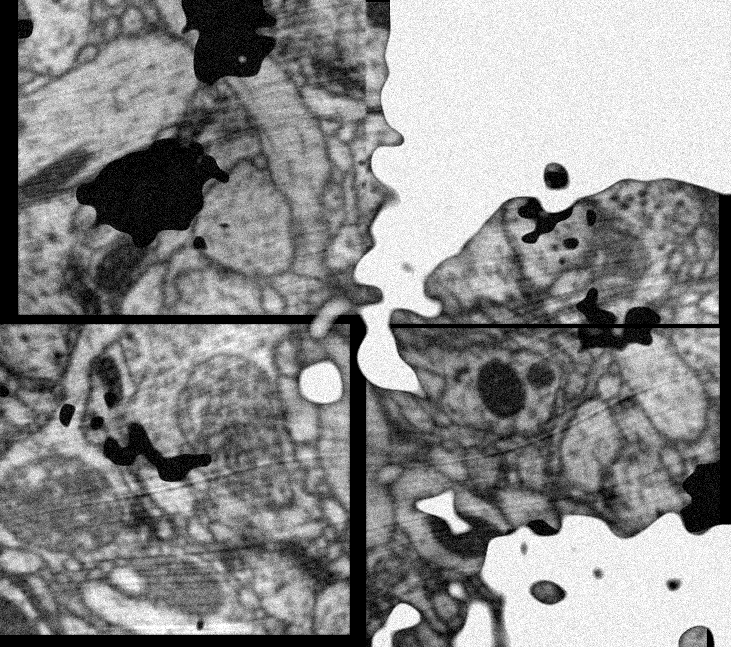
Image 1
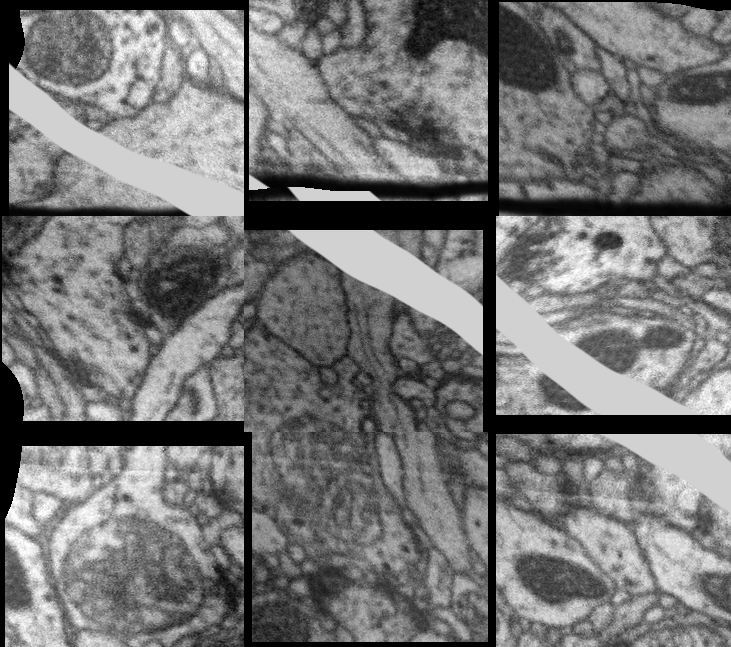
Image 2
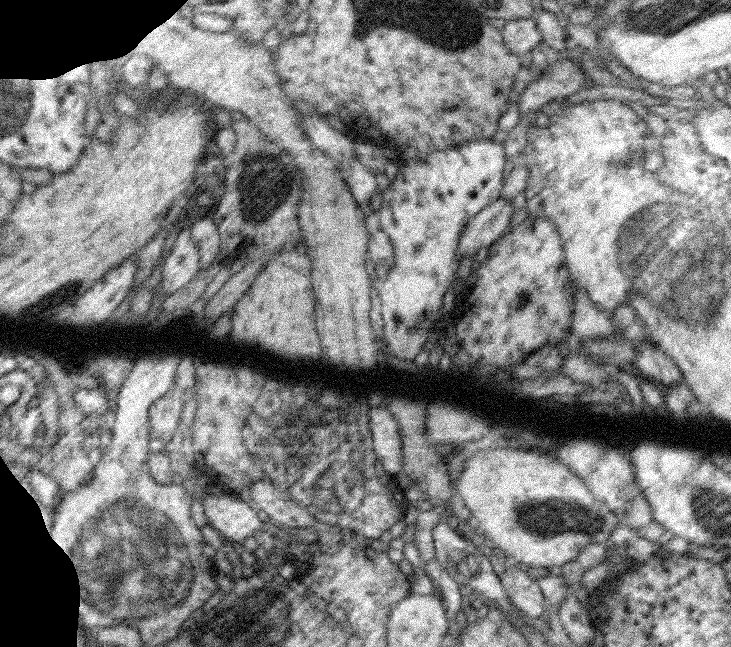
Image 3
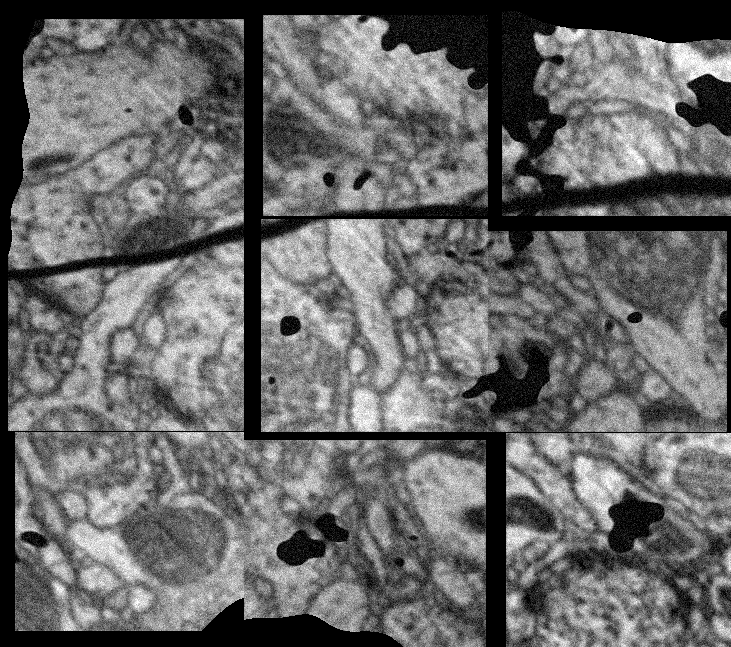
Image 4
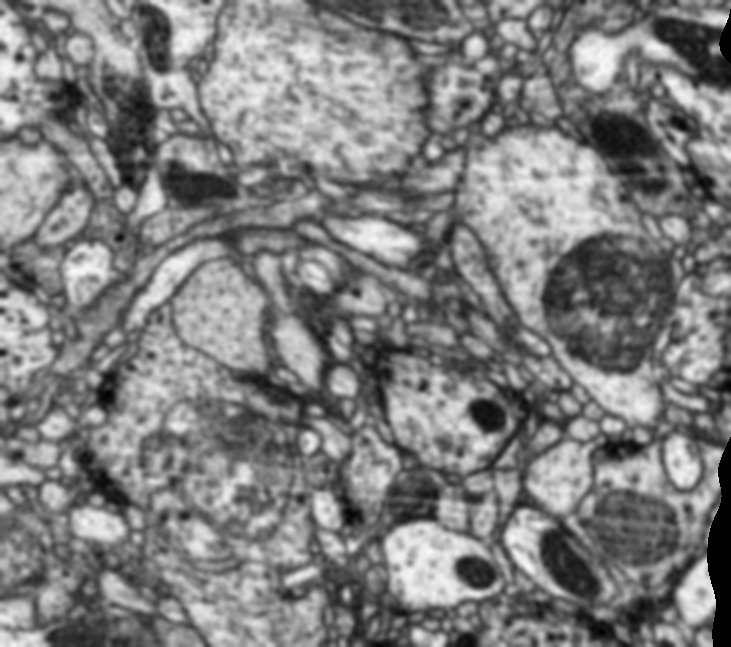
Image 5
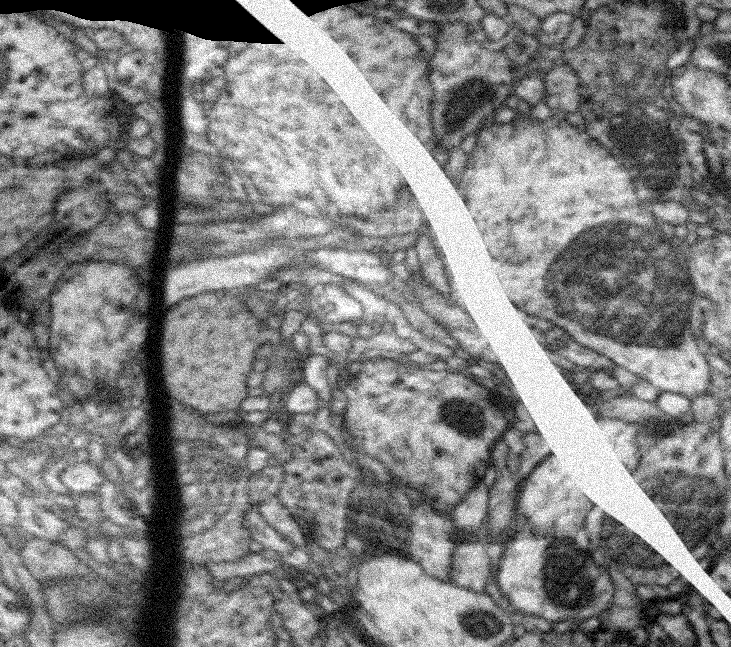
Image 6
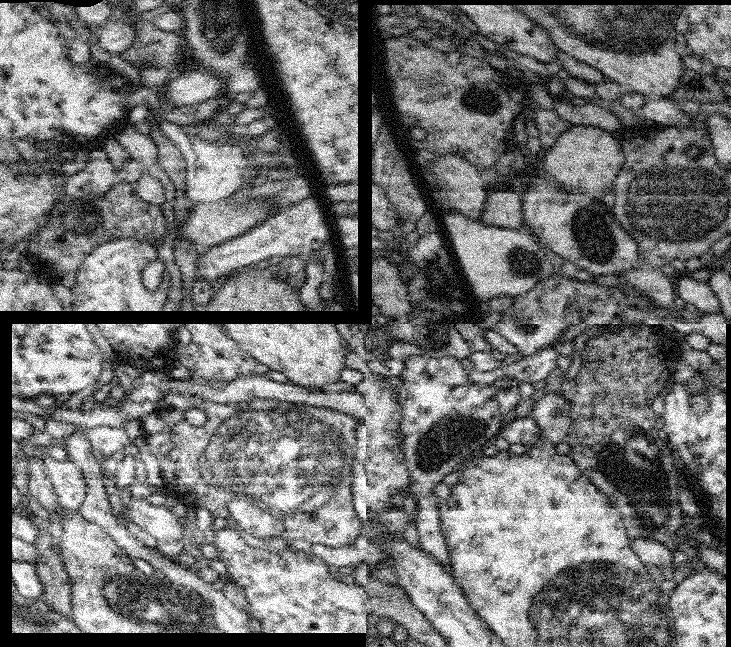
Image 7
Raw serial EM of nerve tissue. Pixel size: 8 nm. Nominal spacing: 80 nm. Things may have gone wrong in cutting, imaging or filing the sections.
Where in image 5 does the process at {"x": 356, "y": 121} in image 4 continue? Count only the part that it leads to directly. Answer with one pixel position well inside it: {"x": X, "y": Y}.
{"x": 173, "y": 25}

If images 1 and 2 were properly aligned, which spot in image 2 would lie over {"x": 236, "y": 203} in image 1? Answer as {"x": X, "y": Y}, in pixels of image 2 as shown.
{"x": 302, "y": 284}

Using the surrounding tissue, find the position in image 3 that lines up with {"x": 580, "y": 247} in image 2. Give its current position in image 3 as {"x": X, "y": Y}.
{"x": 500, "y": 307}

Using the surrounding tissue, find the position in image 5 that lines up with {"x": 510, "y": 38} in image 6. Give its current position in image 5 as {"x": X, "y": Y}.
{"x": 496, "y": 47}

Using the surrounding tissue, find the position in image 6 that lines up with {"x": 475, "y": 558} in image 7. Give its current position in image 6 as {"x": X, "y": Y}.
{"x": 490, "y": 238}

